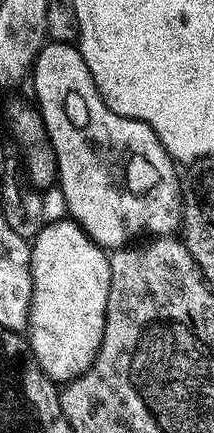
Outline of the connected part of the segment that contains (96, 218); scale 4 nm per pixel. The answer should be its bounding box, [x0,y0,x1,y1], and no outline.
[37,45,181,249]

